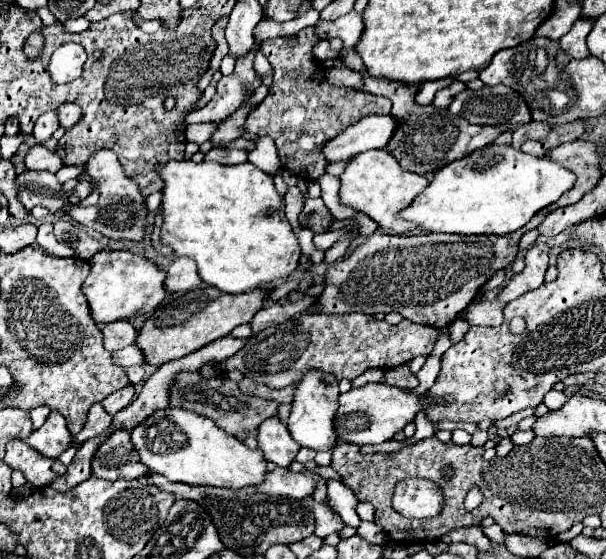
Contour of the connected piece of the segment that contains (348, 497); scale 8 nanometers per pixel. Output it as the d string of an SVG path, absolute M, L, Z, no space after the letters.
M326 480L327 495L330 506L340 514L340 518L348 524L348 526L358 526L362 520L354 510L354 504L358 504L359 500L356 498L354 492L344 486L338 480Z

